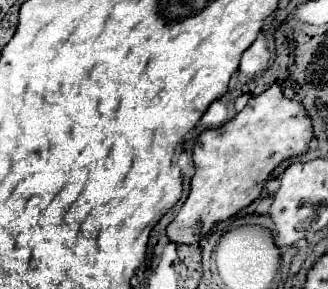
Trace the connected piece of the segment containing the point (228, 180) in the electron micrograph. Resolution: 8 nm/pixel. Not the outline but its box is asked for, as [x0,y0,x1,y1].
[166,85,312,243]

